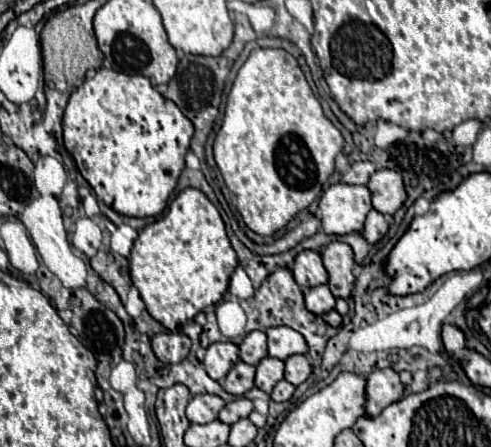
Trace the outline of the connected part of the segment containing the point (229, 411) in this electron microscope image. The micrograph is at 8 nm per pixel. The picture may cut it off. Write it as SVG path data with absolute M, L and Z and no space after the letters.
M240 396L240 398L232 400L232 402L228 402L228 404L220 410L220 420L222 420L224 424L234 424L234 422L238 422L240 418L248 418L252 410L254 410L252 402L250 402L248 398Z

